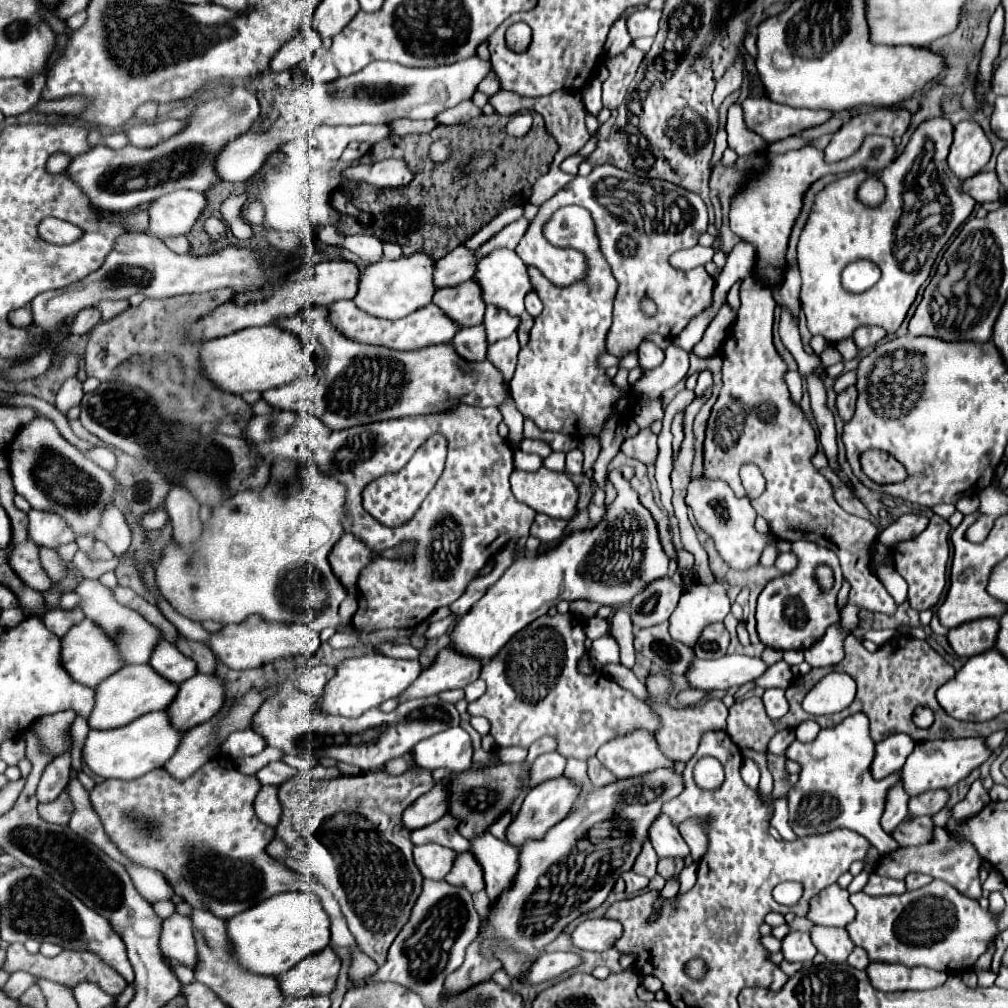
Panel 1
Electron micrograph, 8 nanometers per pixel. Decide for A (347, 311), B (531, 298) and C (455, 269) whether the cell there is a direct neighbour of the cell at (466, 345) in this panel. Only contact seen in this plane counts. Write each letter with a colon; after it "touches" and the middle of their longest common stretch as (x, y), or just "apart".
A: touches (454, 335)
B: apart
C: apart

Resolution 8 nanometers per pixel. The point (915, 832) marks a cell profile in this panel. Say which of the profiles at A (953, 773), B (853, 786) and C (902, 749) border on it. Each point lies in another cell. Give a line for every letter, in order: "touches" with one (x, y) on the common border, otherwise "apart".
A: apart
B: touches (894, 840)
C: apart

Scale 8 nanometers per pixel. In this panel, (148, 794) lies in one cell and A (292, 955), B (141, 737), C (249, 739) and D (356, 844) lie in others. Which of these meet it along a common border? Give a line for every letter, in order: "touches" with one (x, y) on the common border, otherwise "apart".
A: touches (273, 896)
B: touches (134, 778)
C: touches (227, 755)
D: touches (345, 919)

